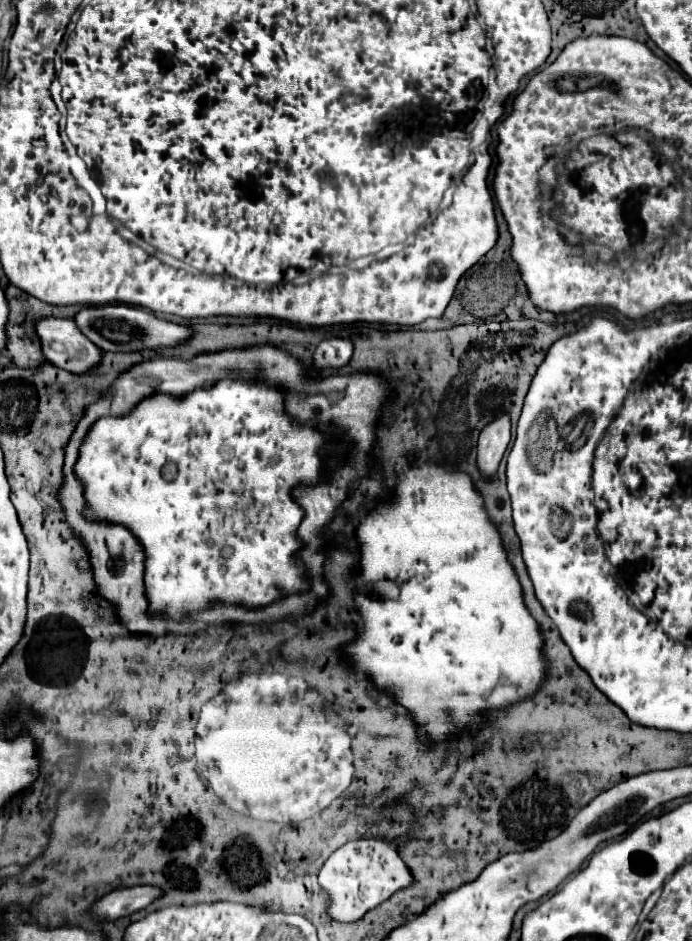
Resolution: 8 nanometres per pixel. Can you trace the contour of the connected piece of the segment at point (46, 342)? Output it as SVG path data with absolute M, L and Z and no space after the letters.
M47 317L37 323L37 335L49 363L69 373L85 373L85 369L93 369L97 361L103 361L103 351L71 319Z

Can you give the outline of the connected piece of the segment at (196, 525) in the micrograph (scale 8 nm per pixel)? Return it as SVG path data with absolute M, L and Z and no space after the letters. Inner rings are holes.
M221 381L213 385L207 391L195 391L189 397L173 399L169 395L153 395L143 399L127 417L105 417L99 419L91 431L87 433L81 449L79 449L79 461L75 465L77 477L85 485L85 501L87 501L87 517L111 521L111 523L123 523L137 535L137 539L145 547L145 589L149 597L149 607L153 611L167 611L173 619L181 619L189 611L197 611L207 607L213 599L225 599L229 603L243 603L247 607L267 605L281 593L299 593L307 589L303 565L295 559L295 553L301 549L301 543L295 537L295 529L299 527L303 519L303 511L297 503L293 503L289 491L297 483L315 483L319 479L319 457L317 449L329 439L329 435L323 435L319 431L307 429L285 415L283 411L283 391L269 389L259 381ZM167 467L173 467L173 477L167 475ZM219 582L225 582L223 593L219 595Z

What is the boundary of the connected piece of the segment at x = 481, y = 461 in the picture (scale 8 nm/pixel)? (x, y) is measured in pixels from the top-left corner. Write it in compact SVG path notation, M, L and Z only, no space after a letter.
M503 413L497 421L491 421L479 435L477 443L477 465L481 473L493 475L501 463L501 457L511 439L511 421L509 415Z

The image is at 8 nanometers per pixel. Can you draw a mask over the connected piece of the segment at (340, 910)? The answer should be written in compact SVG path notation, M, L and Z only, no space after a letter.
M357 839L339 847L319 871L319 885L327 899L327 915L333 921L355 923L369 909L385 903L393 893L409 887L413 877L391 843L383 839Z

